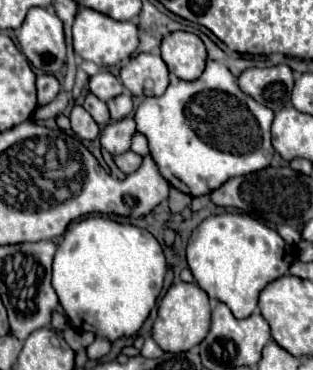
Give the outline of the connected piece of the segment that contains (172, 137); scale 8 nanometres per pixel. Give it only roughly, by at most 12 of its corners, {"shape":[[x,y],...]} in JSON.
{"shape":[[208,61],[134,113],[192,197],[268,167],[274,113]]}

